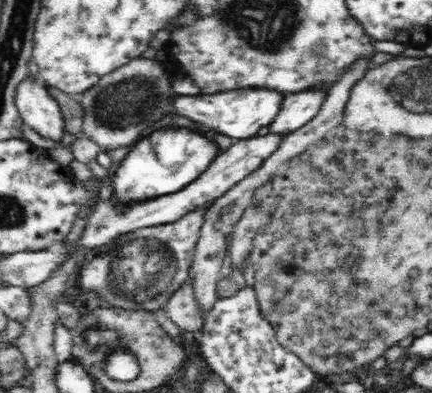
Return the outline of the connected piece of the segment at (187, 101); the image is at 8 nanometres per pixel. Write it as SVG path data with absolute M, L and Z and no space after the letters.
M232 90L215 94L199 94L194 97L178 95L174 101L175 113L201 123L213 133L247 140L257 136L258 130L269 127L278 115L285 96L271 90Z

